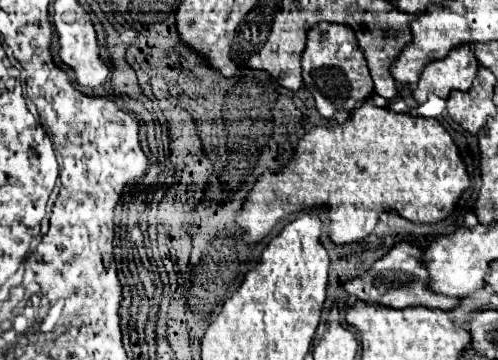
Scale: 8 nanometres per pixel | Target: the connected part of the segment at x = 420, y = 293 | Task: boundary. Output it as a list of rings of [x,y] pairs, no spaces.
[[[398,242],[390,248],[388,254],[384,254],[382,258],[378,258],[370,270],[366,270],[364,274],[344,282],[344,290],[352,296],[356,296],[358,300],[366,302],[366,304],[374,304],[374,306],[388,306],[394,310],[402,310],[408,306],[428,306],[428,308],[438,308],[438,310],[446,310],[450,312],[460,300],[452,300],[450,296],[440,296],[434,294],[432,290],[428,290],[428,272],[424,268],[424,262],[420,262],[420,254],[422,250],[408,244],[408,242]]]

